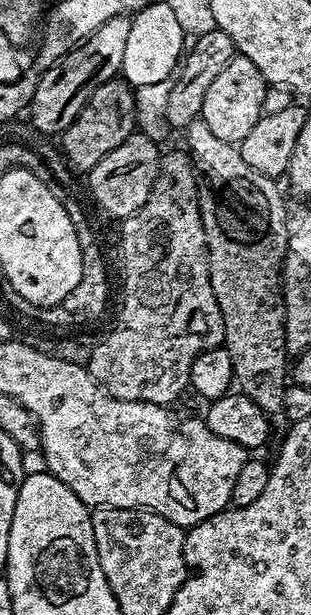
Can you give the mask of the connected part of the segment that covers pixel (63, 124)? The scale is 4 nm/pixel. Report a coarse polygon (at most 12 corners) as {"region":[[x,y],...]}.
{"region":[[129,17],[107,19],[36,78],[27,114],[60,135],[120,74]]}

